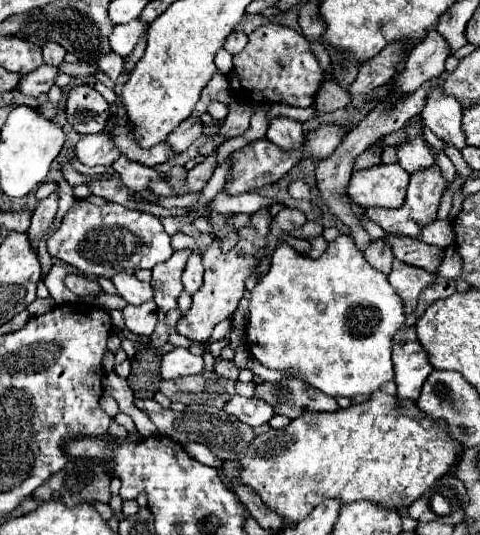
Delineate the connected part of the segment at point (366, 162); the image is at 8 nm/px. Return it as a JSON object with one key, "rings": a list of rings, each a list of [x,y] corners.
{"rings":[[[376,142],[374,146],[370,146],[370,150],[362,152],[362,154],[356,158],[356,162],[354,162],[354,172],[364,170],[364,168],[372,168],[372,166],[376,166],[376,164],[380,164],[380,148],[378,148],[378,142]]]}

